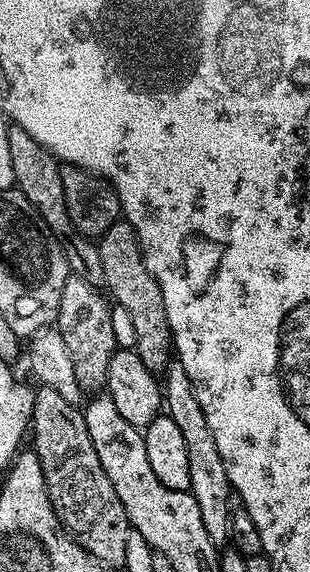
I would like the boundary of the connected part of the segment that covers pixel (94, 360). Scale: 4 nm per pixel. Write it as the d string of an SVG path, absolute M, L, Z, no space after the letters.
M71 275L64 286L63 298L60 299L56 330L64 338L64 346L68 346L68 354L72 354L76 382L80 382L82 391L86 394L98 394L105 389L108 362L112 362L112 354L120 344L114 337L114 316L110 313L111 301L103 296L84 278Z

